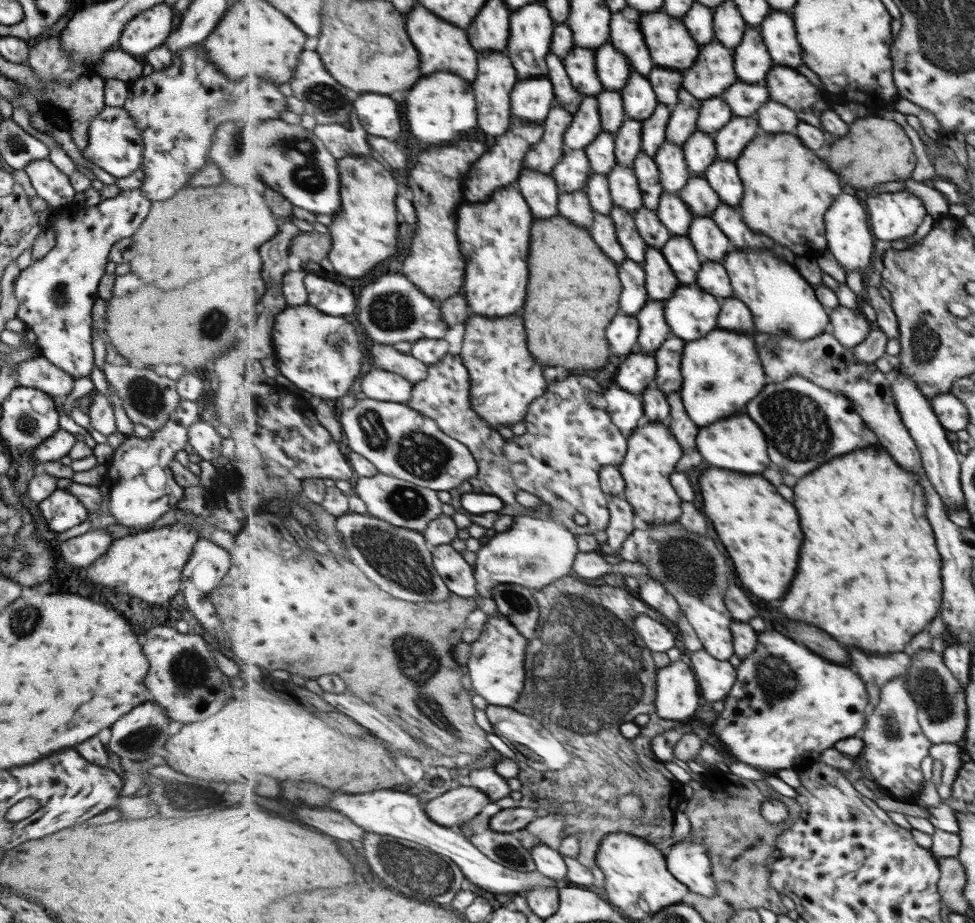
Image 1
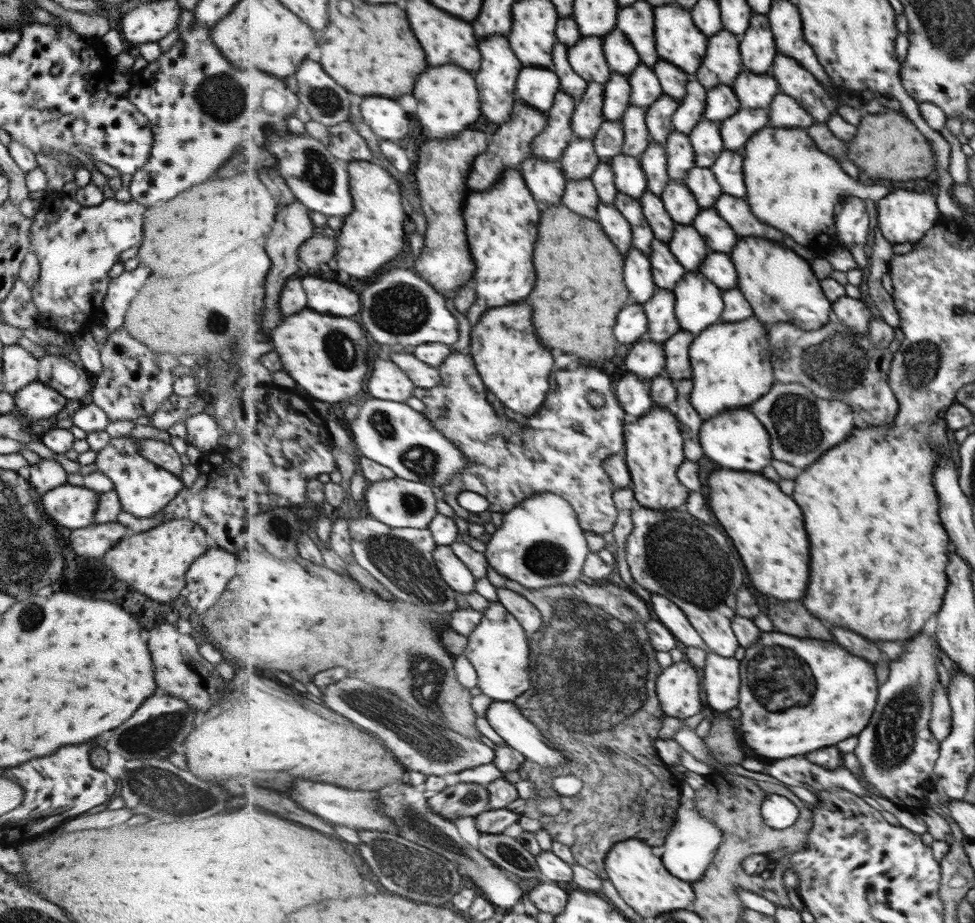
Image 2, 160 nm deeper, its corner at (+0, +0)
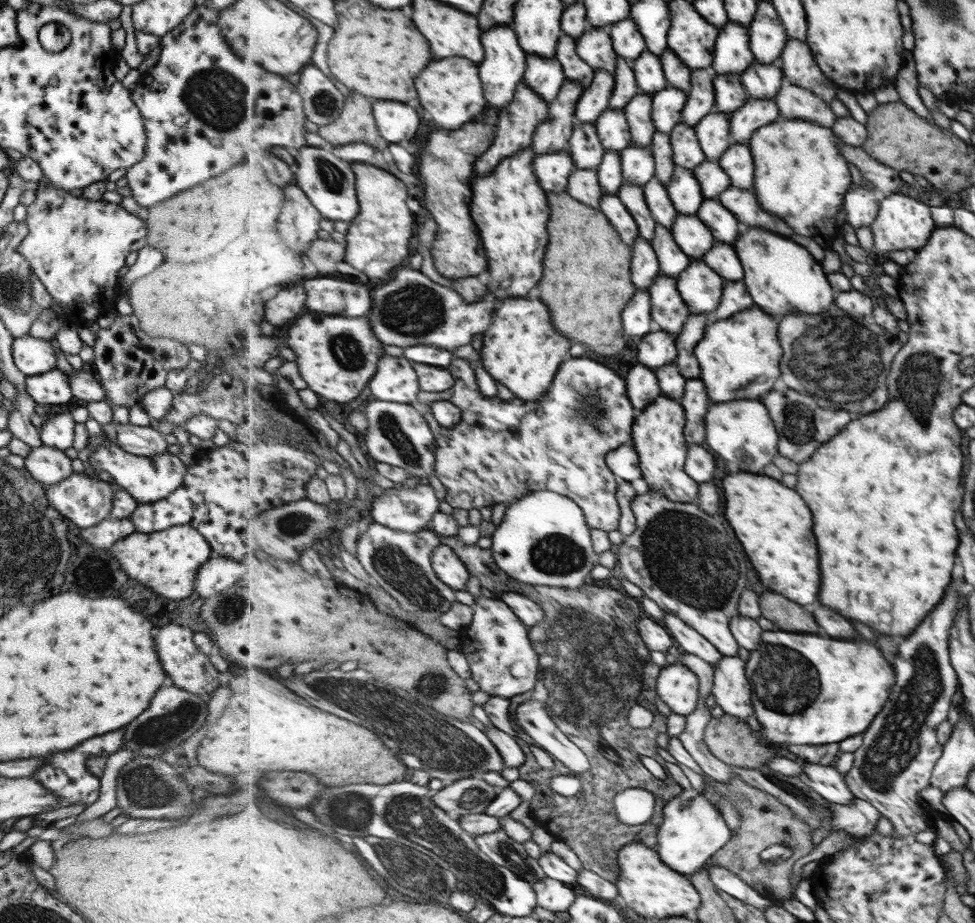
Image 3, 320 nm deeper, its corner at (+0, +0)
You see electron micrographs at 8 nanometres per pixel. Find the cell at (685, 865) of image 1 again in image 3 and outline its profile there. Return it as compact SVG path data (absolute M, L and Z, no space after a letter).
M685 789L665 806L656 849L660 857L677 872L689 876L699 872L731 839L734 831L720 810L699 790Z

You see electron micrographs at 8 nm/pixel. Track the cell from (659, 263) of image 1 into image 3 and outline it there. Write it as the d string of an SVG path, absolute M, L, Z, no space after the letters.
M657 224L656 235L651 244L657 254L657 258L659 258L661 274L676 279L692 263L691 258L679 248L677 243L672 229Z

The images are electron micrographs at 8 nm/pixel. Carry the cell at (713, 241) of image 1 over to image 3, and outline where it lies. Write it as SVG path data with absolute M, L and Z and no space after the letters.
M706 199L701 205L698 218L711 229L719 244L734 245L743 230L737 216L718 199Z

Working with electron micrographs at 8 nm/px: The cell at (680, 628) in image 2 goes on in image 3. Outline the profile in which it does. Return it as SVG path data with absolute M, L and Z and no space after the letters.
M667 612L663 615L663 618L664 625L680 647L688 654L695 654L714 667L721 663L724 654L698 630L689 626L689 624L674 614Z

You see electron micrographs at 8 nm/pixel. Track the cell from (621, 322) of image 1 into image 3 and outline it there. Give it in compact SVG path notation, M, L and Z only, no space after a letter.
M641 289L636 292L622 315L625 334L633 339L642 339L656 328L652 315L650 291Z

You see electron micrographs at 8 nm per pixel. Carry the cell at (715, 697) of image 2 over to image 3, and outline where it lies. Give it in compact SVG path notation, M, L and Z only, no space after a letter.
M724 656L714 667L713 693L717 705L727 714L746 721L756 714L753 688L745 674L745 664L737 656Z

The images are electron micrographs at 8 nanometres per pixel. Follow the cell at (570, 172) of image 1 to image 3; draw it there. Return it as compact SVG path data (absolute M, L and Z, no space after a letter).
M576 120L569 148L576 168L597 169L603 162L606 151L596 125Z

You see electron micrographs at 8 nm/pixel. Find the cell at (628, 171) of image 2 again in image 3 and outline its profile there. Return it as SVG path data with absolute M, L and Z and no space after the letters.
M629 145L622 154L624 180L644 187L656 175L656 160L651 146Z

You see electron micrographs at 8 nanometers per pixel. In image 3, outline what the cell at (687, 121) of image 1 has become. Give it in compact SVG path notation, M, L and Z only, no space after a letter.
M692 69L692 91L683 111L683 122L694 126L715 111L716 88L713 72L708 69Z

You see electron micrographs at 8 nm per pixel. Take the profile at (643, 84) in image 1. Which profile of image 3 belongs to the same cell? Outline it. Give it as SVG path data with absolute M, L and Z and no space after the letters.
M649 49L632 62L632 67L641 92L654 95L669 86L662 58L654 55Z

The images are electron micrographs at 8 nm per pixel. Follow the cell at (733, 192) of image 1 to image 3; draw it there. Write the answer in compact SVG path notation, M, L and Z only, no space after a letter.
M733 142L720 158L721 166L730 174L732 186L754 190L756 160L750 143Z

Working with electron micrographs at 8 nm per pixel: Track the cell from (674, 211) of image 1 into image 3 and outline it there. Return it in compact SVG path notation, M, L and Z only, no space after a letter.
M676 165L671 183L666 188L679 214L698 216L706 198L694 169Z

